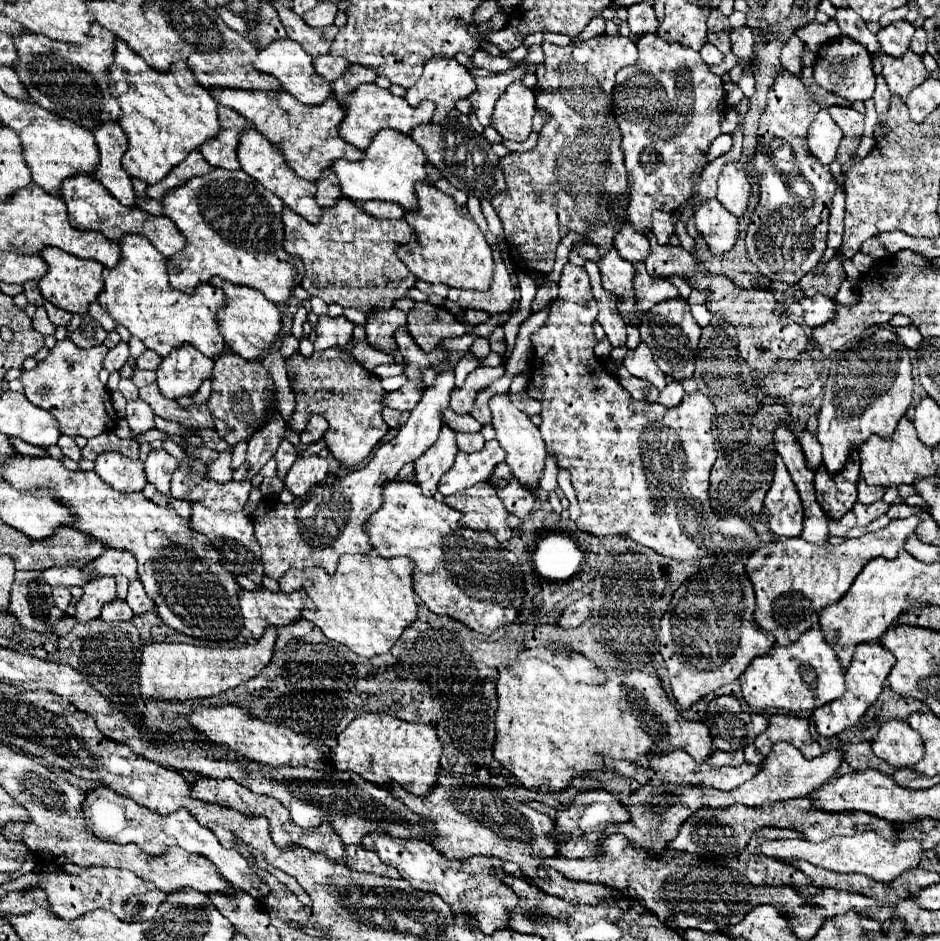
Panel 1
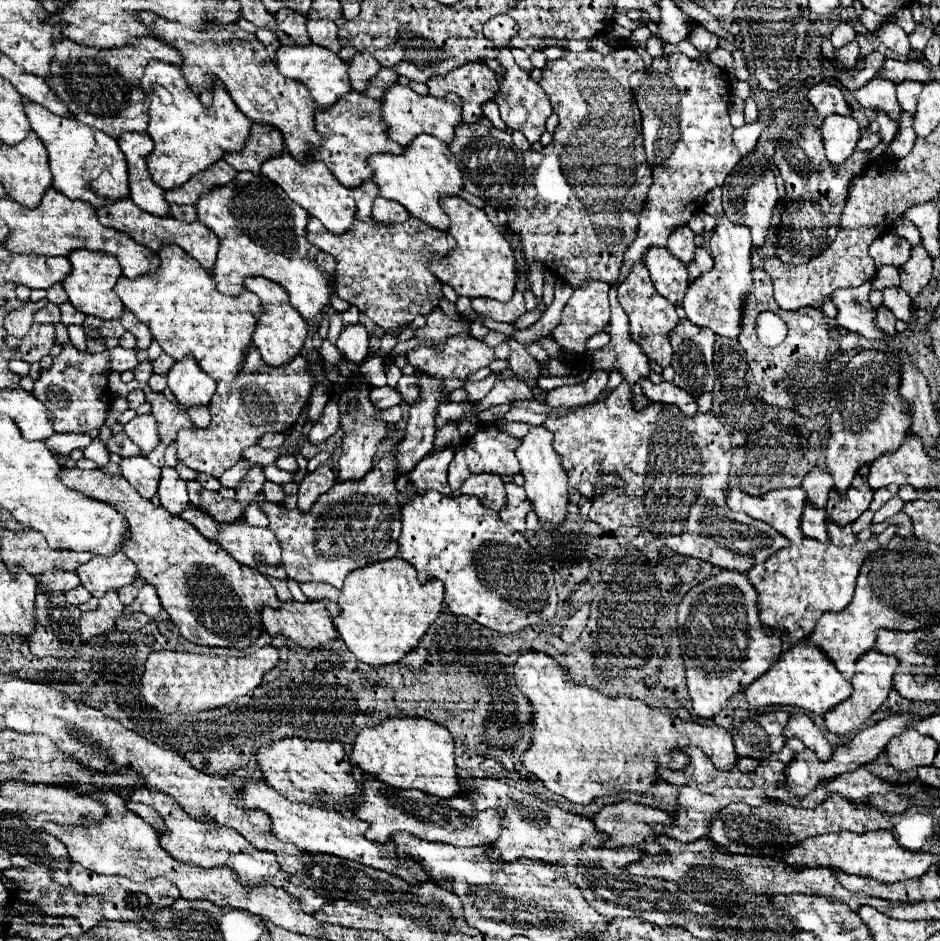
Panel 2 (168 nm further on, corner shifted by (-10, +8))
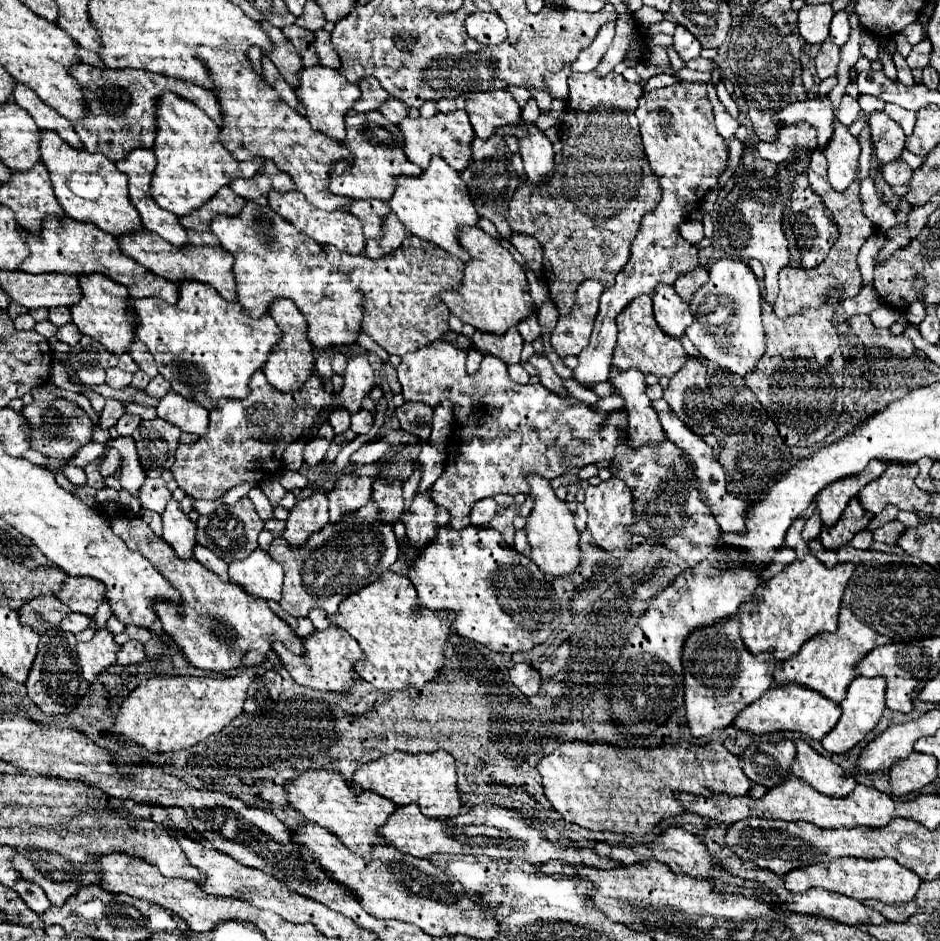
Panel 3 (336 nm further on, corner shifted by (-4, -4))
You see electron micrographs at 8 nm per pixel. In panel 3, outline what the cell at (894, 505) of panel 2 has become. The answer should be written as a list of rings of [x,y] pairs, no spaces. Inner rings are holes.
[[[891,521],[875,531],[875,541],[885,545],[897,545],[897,539],[901,537],[901,533],[905,533],[905,525],[899,521]]]

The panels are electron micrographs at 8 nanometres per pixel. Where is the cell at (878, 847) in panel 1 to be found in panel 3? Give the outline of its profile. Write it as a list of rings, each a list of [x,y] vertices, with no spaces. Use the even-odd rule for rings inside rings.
[[[843,857],[831,863],[817,863],[803,869],[793,869],[789,871],[789,875],[785,875],[785,887],[791,893],[803,893],[811,887],[823,887],[825,891],[841,893],[859,901],[877,899],[881,903],[907,903],[915,897],[919,885],[921,885],[921,879],[913,871],[901,867],[897,861],[891,861],[889,857],[871,859],[871,861]]]

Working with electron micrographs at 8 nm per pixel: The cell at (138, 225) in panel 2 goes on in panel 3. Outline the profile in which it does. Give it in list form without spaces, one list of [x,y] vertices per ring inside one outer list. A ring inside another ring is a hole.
[[[141,229],[141,231],[133,233],[131,237],[119,237],[119,245],[125,255],[139,261],[145,269],[149,269],[151,273],[155,273],[159,277],[165,277],[173,283],[179,283],[185,279],[207,283],[207,285],[215,287],[225,301],[233,301],[233,303],[237,301],[237,289],[235,289],[235,277],[233,277],[233,255],[219,245],[217,247],[185,245],[179,249],[175,245],[169,245],[167,241],[163,241],[161,237],[157,237],[155,233],[151,233],[147,229]]]

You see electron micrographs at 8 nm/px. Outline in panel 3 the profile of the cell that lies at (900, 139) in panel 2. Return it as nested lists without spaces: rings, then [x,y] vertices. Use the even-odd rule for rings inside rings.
[[[891,161],[883,167],[883,179],[889,185],[907,185],[913,177],[913,169],[903,161]]]

